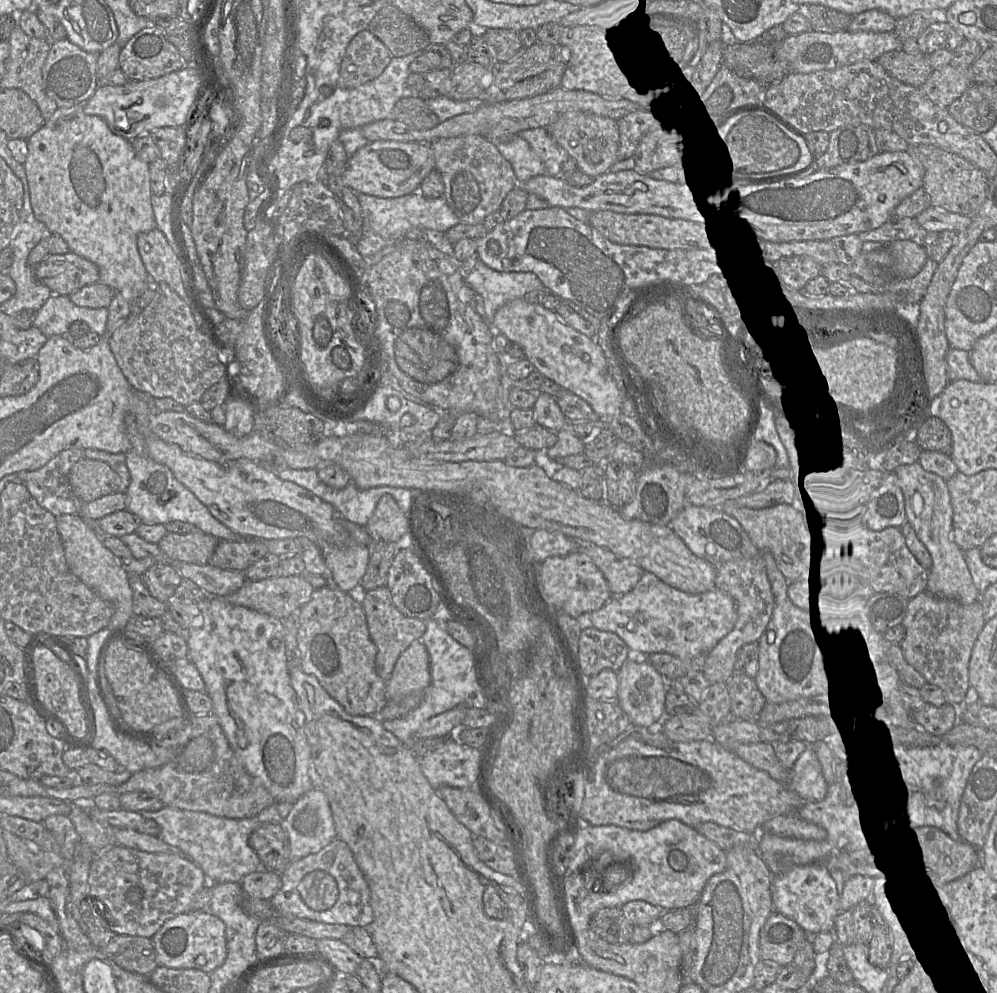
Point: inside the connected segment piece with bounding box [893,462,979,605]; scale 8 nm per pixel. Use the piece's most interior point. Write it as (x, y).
(927, 502)

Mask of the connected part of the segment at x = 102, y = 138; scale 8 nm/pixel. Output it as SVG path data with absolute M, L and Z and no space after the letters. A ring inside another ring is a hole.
M83 105L72 107L58 107L52 117L46 120L43 126L35 132L28 140L28 154L23 164L30 193L30 204L35 218L43 223L50 234L59 235L68 245L69 250L95 264L99 271L99 283L107 285L116 293L128 301L134 302L153 284L143 265L137 248L137 237L139 234L149 232L157 228L152 205L151 186L149 176L149 164L142 161L132 148L131 141L114 134L107 123L99 116L84 113Z

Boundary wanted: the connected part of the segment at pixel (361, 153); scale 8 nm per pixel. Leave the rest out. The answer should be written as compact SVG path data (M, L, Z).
M377 140L368 142L348 158L342 181L355 193L396 198L417 192L422 181L435 168L433 151L428 144Z

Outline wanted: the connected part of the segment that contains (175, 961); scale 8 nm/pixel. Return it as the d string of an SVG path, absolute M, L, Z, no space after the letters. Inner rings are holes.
M209 911L185 912L167 920L151 938L156 950L158 966L177 969L198 969L202 972L211 973L219 968L227 956L226 926L224 922ZM198 956L206 958L206 964L200 966L196 963Z

